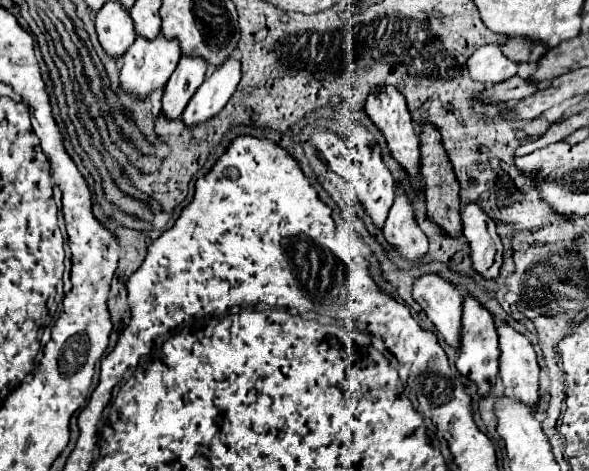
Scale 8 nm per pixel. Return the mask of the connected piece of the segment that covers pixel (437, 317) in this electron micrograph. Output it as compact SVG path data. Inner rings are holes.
M425 273L413 283L413 299L423 307L429 321L453 347L459 347L461 287L437 273Z

